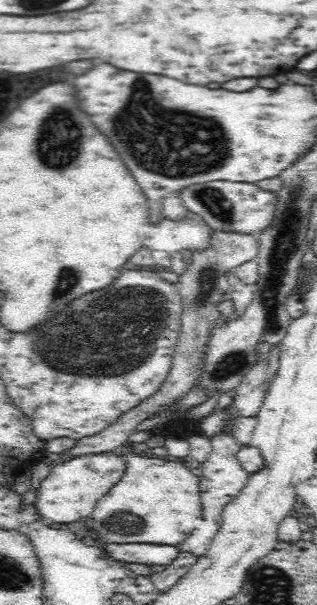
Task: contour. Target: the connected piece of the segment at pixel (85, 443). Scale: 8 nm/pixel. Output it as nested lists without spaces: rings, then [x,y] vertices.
[[[210,228],[204,246],[195,248],[195,251],[189,253],[191,258],[188,260],[188,268],[177,277],[176,285],[180,295],[179,332],[177,347],[174,349],[173,359],[165,379],[162,379],[162,382],[147,397],[125,410],[121,417],[117,417],[99,433],[76,440],[75,446],[68,451],[69,455],[103,454],[117,447],[123,448],[129,443],[128,437],[136,431],[139,423],[152,417],[156,412],[172,406],[191,389],[193,378],[202,362],[202,349],[208,327],[222,322],[221,314],[213,303],[223,299],[223,293],[228,286],[228,273],[241,263],[254,260],[259,248],[257,232]]]

